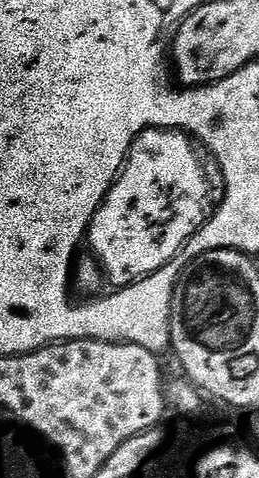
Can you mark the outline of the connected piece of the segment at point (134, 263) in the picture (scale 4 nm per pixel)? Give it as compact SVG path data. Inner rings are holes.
M152 130L146 138L150 140L150 154L136 152L129 155L86 233L86 244L92 247L91 255L98 261L106 280L116 284L112 286L117 289L127 288L129 284L162 270L162 266L177 259L182 249L188 245L190 237L207 225L214 208L212 192L208 189L208 176L196 157L197 145L193 137L175 130Z

